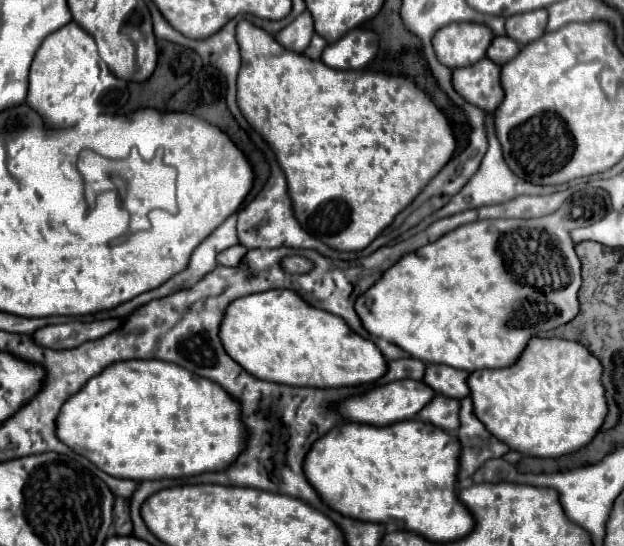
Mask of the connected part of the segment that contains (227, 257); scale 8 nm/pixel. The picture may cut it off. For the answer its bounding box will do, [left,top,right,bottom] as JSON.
[216,245,246,267]

